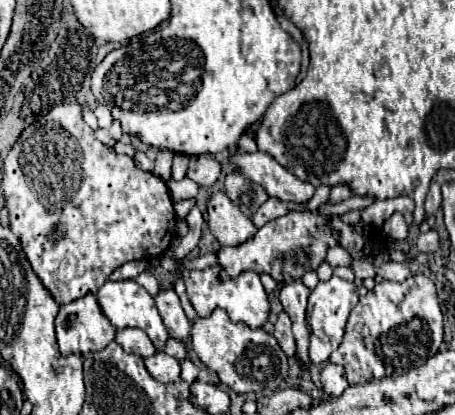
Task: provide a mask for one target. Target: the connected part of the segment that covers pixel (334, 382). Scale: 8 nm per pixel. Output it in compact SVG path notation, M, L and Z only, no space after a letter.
M336 364L324 366L324 370L320 372L320 382L322 382L322 390L328 396L340 396L348 388L346 372L342 366L336 366Z

